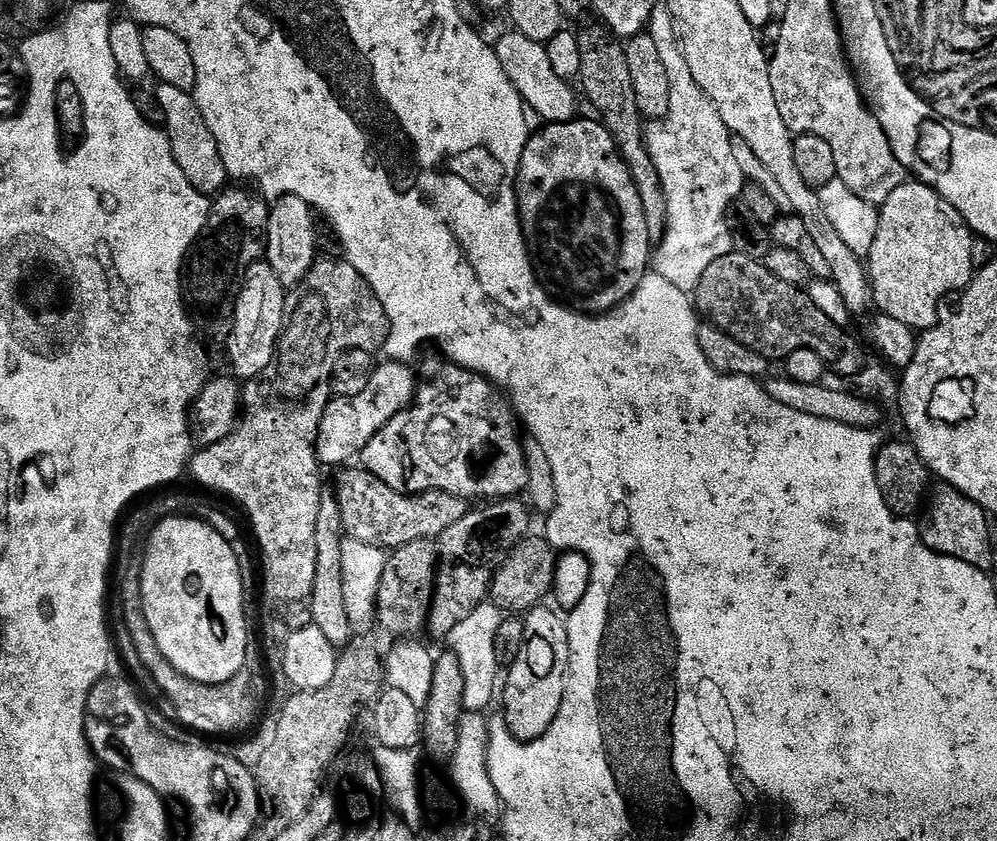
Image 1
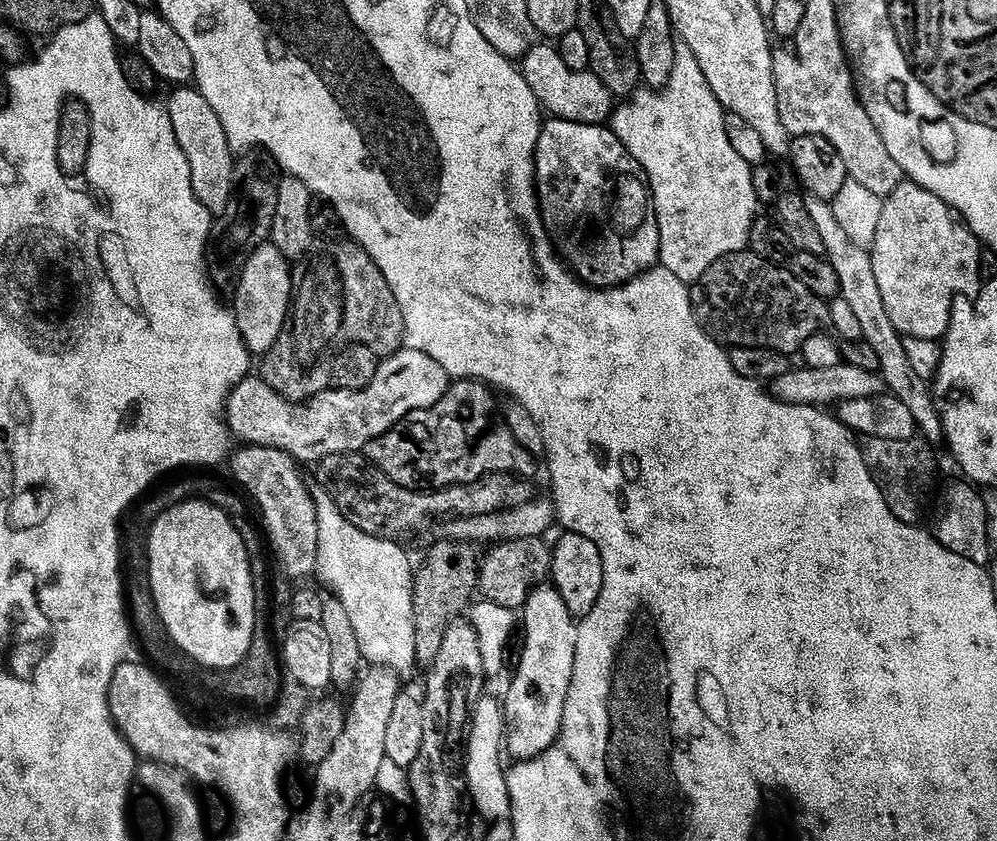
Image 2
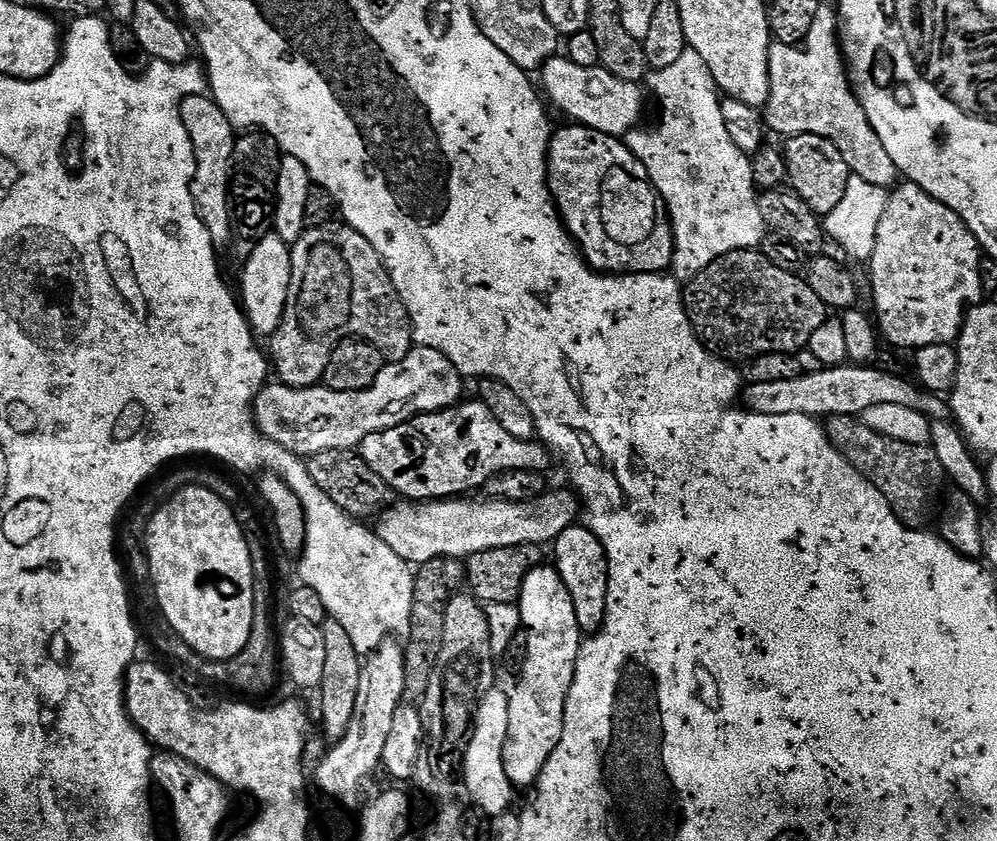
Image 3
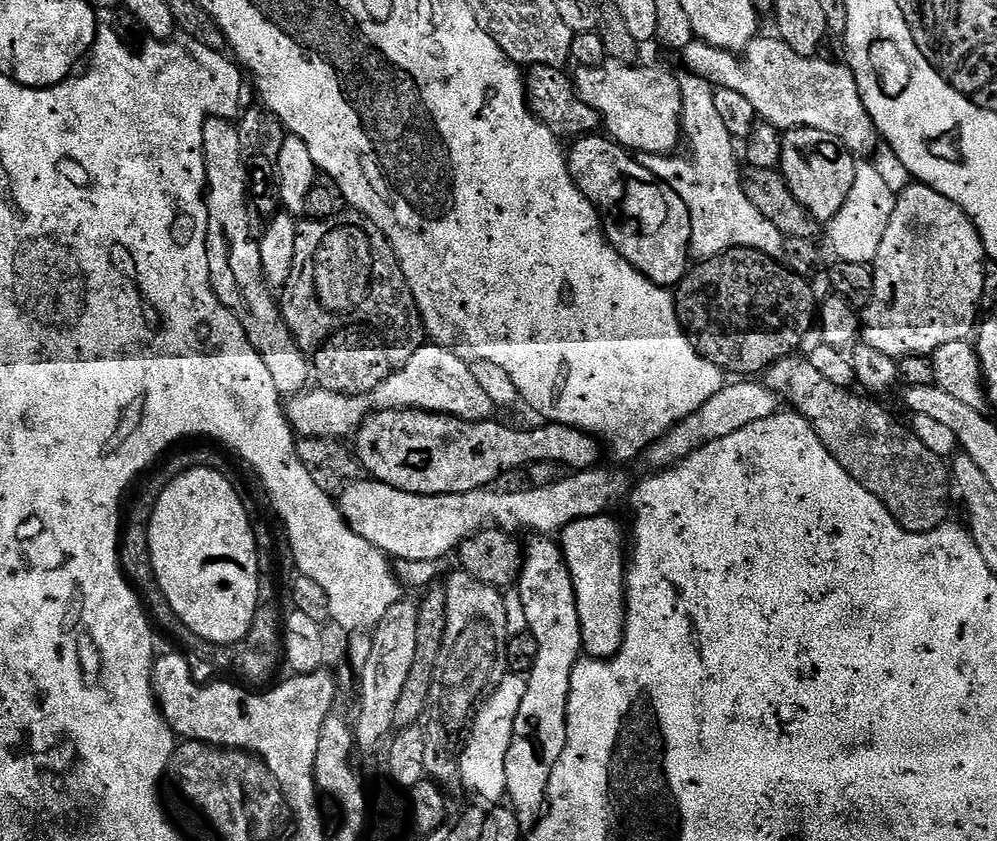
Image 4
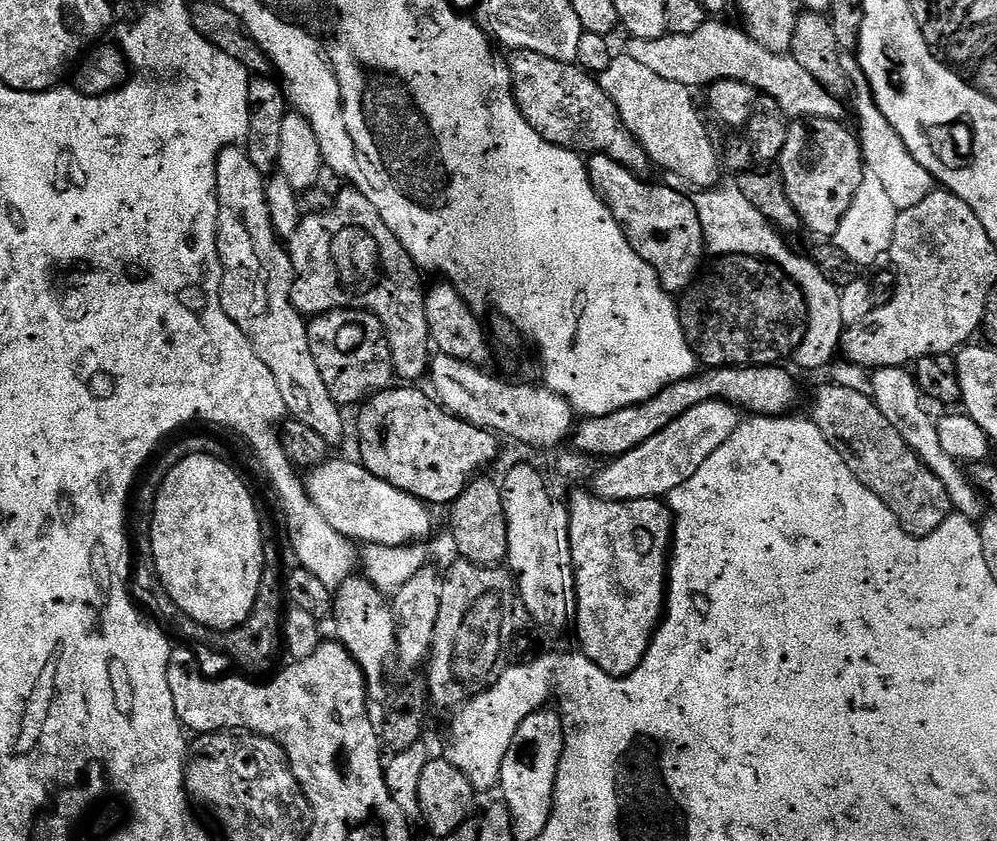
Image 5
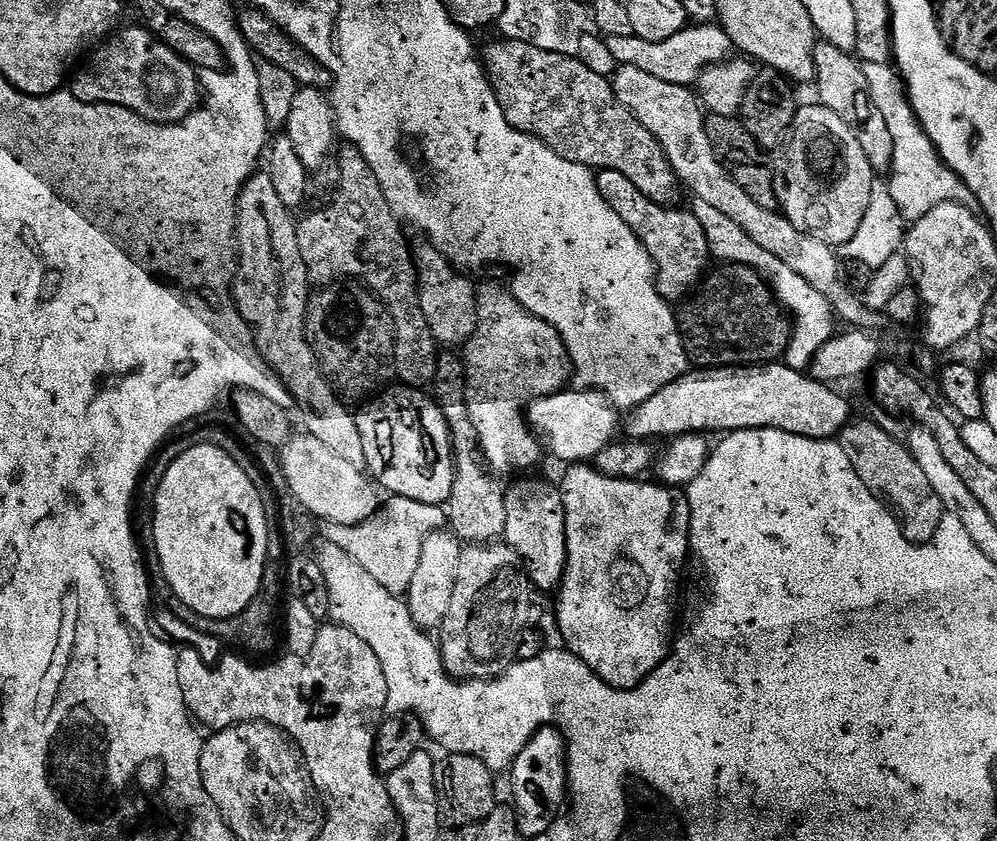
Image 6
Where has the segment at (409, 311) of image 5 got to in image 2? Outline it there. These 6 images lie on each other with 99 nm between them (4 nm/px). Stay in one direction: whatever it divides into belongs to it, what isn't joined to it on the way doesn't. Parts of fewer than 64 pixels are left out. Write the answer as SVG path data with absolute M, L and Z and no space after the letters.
M355 242L348 244L324 244L313 247L308 255L295 265L292 273L292 304L288 308L288 317L282 326L282 334L278 334L278 342L263 357L264 372L262 379L276 391L278 395L291 402L304 402L319 392L329 391L330 384L324 380L308 381L308 372L316 368L316 363L328 352L328 343L337 340L340 346L364 344L381 357L393 356L404 347L404 323L402 310L398 310L398 302L386 286L386 278L364 249Z

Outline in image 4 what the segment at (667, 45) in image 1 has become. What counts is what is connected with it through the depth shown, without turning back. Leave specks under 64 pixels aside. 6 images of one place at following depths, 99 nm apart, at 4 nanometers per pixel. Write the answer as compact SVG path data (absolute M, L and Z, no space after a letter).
M684 74L679 77L682 110L680 126L683 139L688 139L688 156L665 154L663 156L639 157L642 166L650 170L662 183L668 184L686 202L690 210L692 227L691 255L696 258L716 256L731 248L753 248L773 258L783 257L786 252L786 237L774 222L766 222L744 193L741 165L736 165L734 137L714 107L716 88L701 76Z

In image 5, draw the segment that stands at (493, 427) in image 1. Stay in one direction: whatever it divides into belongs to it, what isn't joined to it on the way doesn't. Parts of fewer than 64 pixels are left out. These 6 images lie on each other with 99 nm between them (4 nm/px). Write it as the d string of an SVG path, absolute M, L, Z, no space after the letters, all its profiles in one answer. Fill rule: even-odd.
M784 366L709 368L695 376L687 376L684 380L674 382L668 388L663 388L657 396L650 398L645 404L626 406L605 416L581 419L574 432L574 441L576 440L574 448L577 452L607 462L642 446L646 438L654 438L654 434L666 430L666 426L674 422L674 418L686 414L686 410L707 400L724 400L728 404L735 404L737 408L752 416L786 416L793 411L792 407L795 406L799 396L796 380L784 369ZM393 386L377 392L371 400L359 409L360 412L360 456L359 463L369 472L382 478L390 486L402 490L407 496L423 500L429 506L451 505L462 494L467 484L487 464L496 460L501 441L487 428L476 428L464 420L449 414L437 404L427 391L419 392L416 386Z

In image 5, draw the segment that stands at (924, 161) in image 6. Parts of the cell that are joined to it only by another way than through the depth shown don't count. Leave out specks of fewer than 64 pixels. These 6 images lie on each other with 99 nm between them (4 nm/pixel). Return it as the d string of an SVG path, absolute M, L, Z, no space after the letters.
M844 50L841 51L840 61L850 85L850 92L856 95L852 104L856 107L857 118L860 119L858 139L860 152L864 155L865 168L874 170L875 176L882 181L882 186L886 189L890 202L894 202L897 213L910 210L910 206L918 206L918 202L922 202L922 198L926 198L934 191L932 176L925 168L918 166L918 162L914 162L914 158L906 150L906 142L902 142L902 138L898 138L894 126L890 126L890 122L886 122L882 110L878 110L872 97L872 91L868 89L866 74L862 74L860 69L859 60L851 51Z

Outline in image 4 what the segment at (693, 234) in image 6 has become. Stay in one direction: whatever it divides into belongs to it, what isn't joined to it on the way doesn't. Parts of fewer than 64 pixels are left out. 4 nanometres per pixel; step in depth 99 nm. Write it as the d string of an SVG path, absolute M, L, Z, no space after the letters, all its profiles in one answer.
M607 135L579 137L566 155L572 181L600 213L604 237L613 250L659 288L675 289L690 271L692 227L686 202Z

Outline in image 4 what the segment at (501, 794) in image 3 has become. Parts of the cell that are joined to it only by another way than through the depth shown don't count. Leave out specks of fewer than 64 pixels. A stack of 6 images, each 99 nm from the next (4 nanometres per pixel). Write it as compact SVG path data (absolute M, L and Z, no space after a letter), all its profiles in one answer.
M504 675L476 709L476 717L472 719L470 731L464 742L464 753L460 756L459 783L465 784L474 795L481 796L484 800L503 801L508 791L506 750L510 750L514 718L518 718L518 706L522 706L522 694L526 694L527 685L528 681L523 675Z

